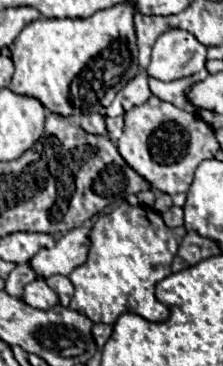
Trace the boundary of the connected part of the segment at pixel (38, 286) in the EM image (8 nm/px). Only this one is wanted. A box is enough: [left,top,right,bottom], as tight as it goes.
[24,279,60,309]

